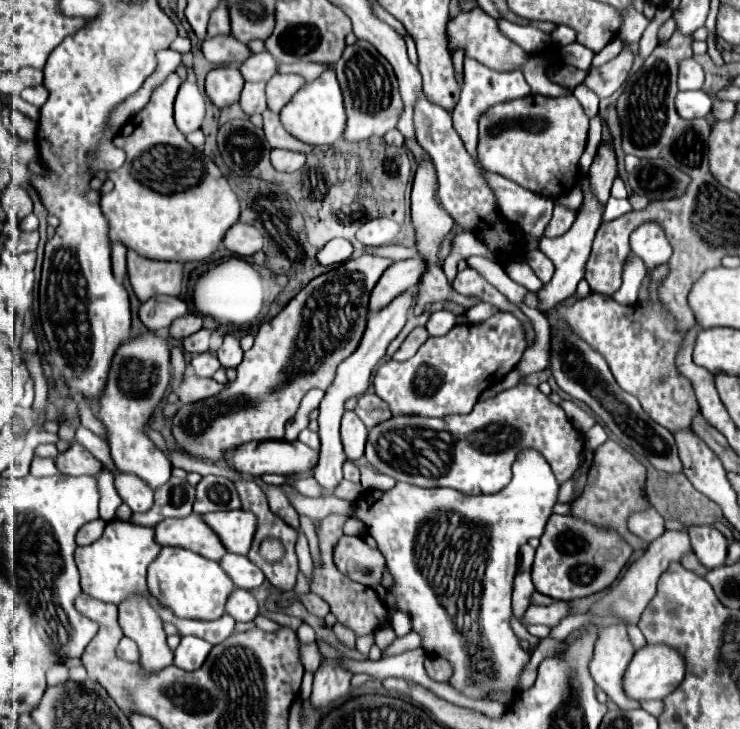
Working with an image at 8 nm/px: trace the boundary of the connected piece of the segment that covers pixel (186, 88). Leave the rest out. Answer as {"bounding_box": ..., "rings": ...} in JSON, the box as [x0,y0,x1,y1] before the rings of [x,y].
{"bounding_box":[174,81,206,135],"rings":[[[184,81],[180,85],[180,91],[174,103],[174,119],[176,119],[178,129],[184,135],[200,129],[204,115],[206,115],[206,99],[202,91],[198,89],[198,83]]]}

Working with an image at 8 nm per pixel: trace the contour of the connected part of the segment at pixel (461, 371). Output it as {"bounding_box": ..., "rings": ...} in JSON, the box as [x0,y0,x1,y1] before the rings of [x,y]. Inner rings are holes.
{"bounding_box":[374,311,528,417],"rings":[[[498,311],[480,325],[456,325],[442,337],[428,337],[418,353],[400,363],[394,359],[378,365],[374,375],[374,393],[388,403],[392,417],[422,415],[448,417],[470,413],[480,393],[510,373],[528,347],[524,329],[512,313]]]}

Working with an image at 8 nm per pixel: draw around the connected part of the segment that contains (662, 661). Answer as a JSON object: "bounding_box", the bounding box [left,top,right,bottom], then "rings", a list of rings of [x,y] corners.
{"bounding_box":[624,643,686,701],"rings":[[[646,643],[642,649],[634,653],[634,659],[628,665],[628,673],[624,675],[624,689],[628,691],[628,697],[636,701],[664,699],[680,685],[680,681],[684,681],[684,673],[686,673],[686,661],[680,655],[680,651],[662,643],[660,645]]]}

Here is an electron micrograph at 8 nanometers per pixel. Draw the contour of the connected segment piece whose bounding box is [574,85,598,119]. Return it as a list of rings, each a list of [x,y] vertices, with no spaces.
[[[582,85],[574,89],[574,95],[576,95],[576,99],[580,101],[580,105],[584,107],[584,113],[586,113],[590,119],[596,117],[596,113],[598,113],[598,97],[596,97],[594,93],[588,93],[588,89],[584,89]]]

